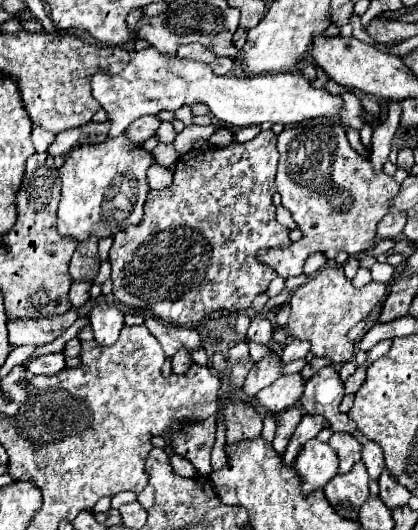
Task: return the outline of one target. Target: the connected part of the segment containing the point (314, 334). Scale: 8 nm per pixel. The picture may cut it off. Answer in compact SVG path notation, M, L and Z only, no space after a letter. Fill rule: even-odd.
M328 266L316 272L304 286L292 292L290 306L292 314L286 324L286 332L298 340L310 340L314 356L332 360L334 364L344 364L354 356L354 342L348 340L350 328L354 328L362 318L366 318L376 304L386 296L386 286L380 282L370 282L364 288L354 288L346 280L342 266Z

